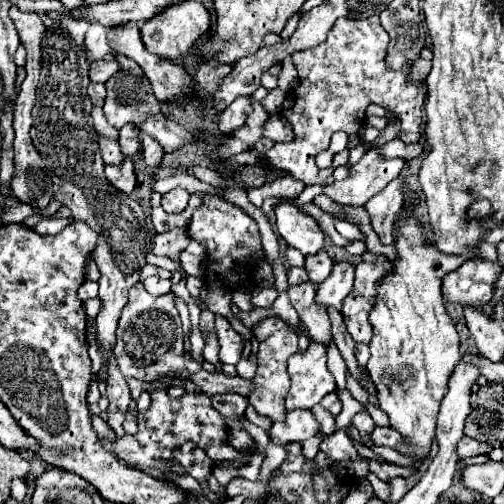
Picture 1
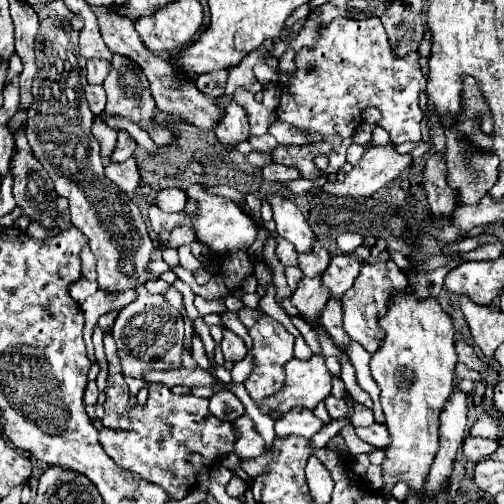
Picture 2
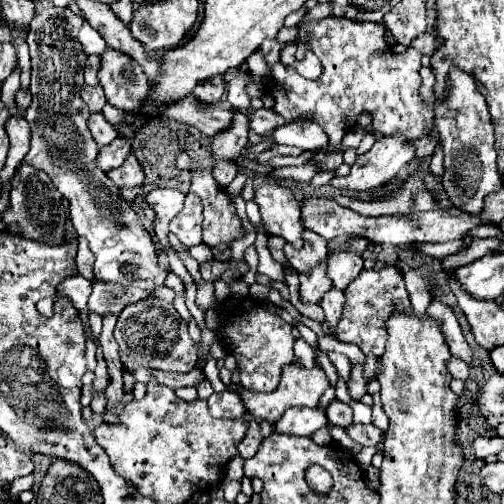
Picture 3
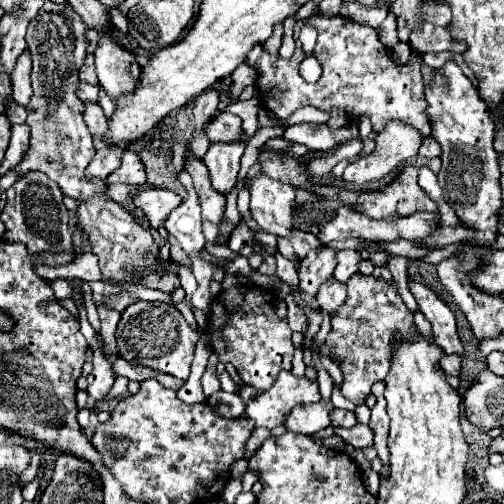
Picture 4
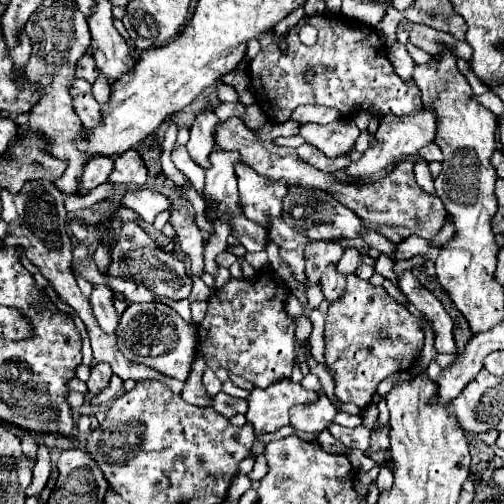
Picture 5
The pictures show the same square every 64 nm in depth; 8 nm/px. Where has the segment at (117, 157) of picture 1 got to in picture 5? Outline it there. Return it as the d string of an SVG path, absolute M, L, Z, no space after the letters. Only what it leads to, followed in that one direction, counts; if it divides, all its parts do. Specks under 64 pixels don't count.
M92 94L76 96L74 98L74 108L76 108L76 114L80 116L80 120L86 128L98 128L102 124L100 104L94 100Z

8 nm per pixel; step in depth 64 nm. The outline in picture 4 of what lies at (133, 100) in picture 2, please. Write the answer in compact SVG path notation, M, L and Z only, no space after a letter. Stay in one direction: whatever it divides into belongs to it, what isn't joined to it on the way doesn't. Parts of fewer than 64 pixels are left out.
M100 36L100 44L94 56L98 82L112 100L118 100L120 96L138 88L142 68L134 54L120 48L114 40L108 40L108 36Z

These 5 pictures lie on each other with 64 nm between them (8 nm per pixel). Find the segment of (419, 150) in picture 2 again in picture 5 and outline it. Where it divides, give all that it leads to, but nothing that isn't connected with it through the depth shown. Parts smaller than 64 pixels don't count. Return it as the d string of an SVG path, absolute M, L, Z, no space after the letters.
M432 142L432 144L428 144L428 146L424 146L420 152L418 152L426 162L432 162L432 160L438 160L438 162L442 162L442 152L440 152L440 148Z

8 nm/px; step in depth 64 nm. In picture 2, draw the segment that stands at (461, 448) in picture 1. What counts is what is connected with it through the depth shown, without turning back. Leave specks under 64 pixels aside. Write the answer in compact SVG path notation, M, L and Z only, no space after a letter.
M466 438L464 444L462 444L462 454L468 458L468 460L484 460L488 456L492 456L498 448L498 442L490 442L490 440L484 440L484 438Z

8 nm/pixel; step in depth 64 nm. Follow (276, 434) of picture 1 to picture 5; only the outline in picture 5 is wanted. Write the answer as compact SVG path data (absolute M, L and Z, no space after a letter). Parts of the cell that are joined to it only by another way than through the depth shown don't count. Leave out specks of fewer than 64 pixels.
M320 394L318 404L294 406L290 412L290 426L296 432L322 432L332 424L332 416L336 408L328 400L328 396Z

